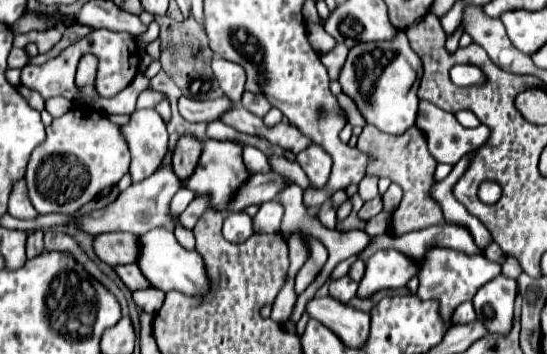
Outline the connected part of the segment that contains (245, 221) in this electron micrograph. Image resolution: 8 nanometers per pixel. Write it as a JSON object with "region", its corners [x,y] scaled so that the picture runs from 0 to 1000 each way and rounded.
{"region":[[[417,599],[410,616],[410,672],[420,684],[446,684],[464,655],[461,616],[450,599]]]}

